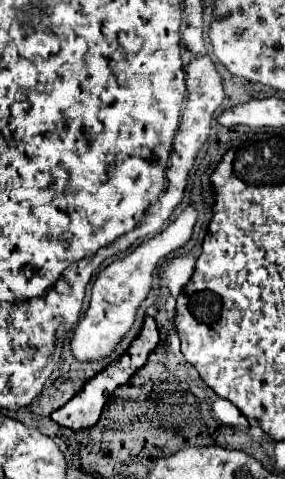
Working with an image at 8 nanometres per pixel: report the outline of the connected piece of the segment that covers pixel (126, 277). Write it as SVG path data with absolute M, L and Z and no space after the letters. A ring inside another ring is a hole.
M187 204L183 208L183 212L163 232L145 240L131 254L111 262L107 268L103 268L99 272L99 276L93 284L93 290L91 290L91 304L71 336L71 352L77 362L97 362L97 360L103 360L115 352L119 342L129 334L141 302L151 292L153 270L171 252L175 252L177 248L181 248L189 242L189 238L193 234L193 226L197 222L197 216L199 214L197 214L195 206Z

